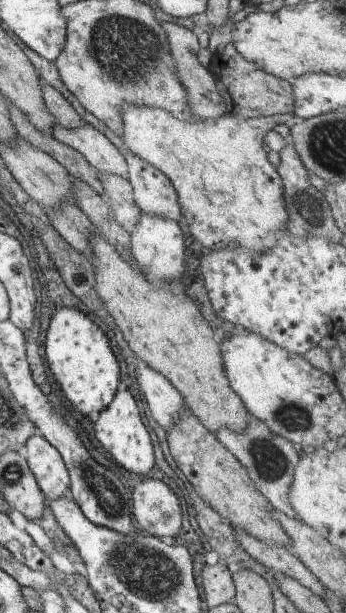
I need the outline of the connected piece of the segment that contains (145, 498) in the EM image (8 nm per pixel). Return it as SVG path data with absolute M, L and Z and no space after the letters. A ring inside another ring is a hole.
M154 478L142 480L135 488L130 489L133 494L133 511L138 524L143 530L146 530L157 537L176 537L180 528L182 528L182 508L176 498L176 494L160 480Z

